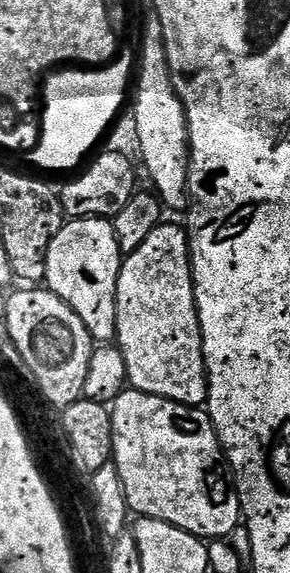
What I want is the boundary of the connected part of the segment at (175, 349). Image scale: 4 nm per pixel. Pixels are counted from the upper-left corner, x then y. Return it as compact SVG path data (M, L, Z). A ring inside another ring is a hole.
M163 222L122 261L116 286L116 346L124 354L129 387L196 408L207 403L210 381L202 349L202 327L194 297L194 270L190 266L190 238L185 227Z

